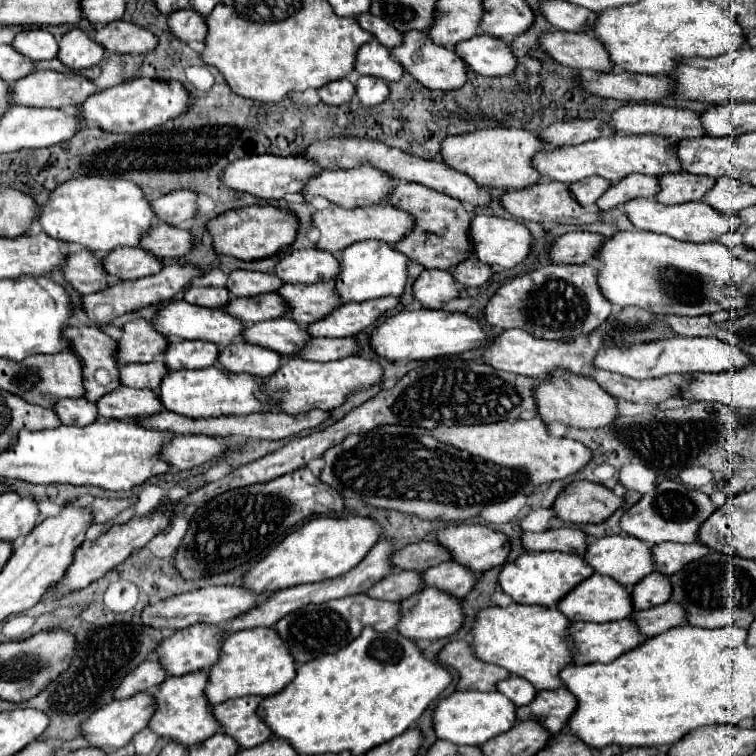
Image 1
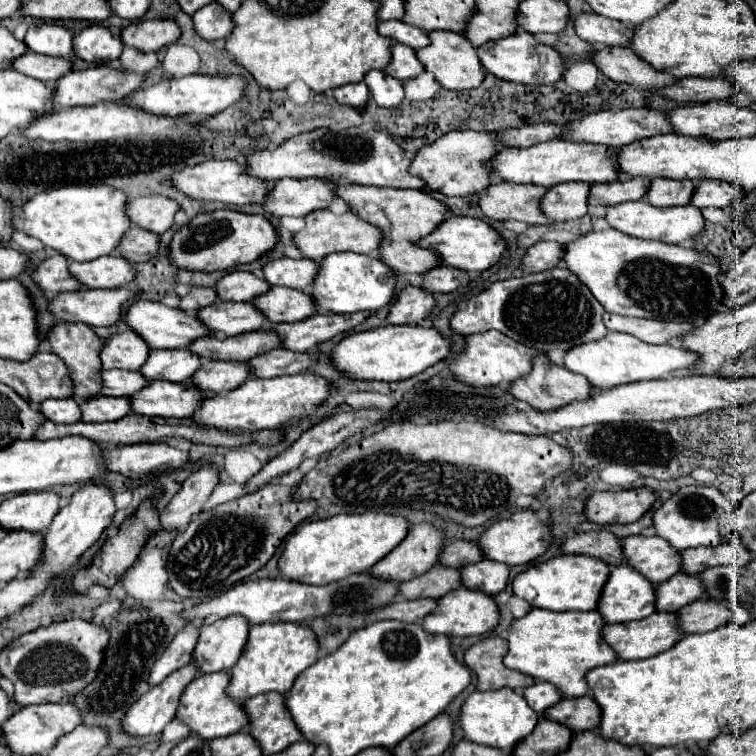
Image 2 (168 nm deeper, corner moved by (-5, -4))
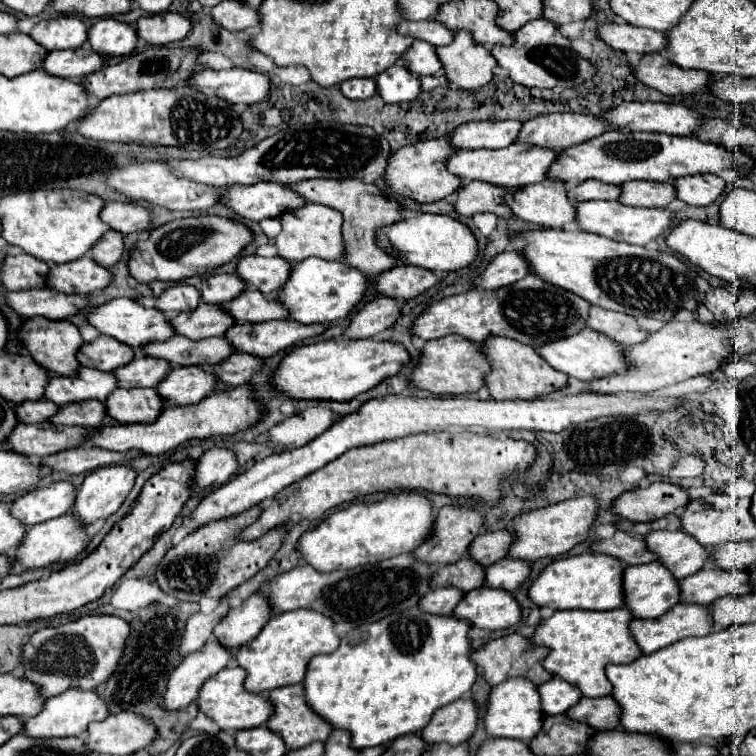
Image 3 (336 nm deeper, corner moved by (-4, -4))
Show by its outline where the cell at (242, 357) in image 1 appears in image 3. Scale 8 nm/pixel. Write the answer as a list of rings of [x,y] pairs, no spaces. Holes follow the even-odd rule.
[[[177,366],[171,368],[167,378],[157,386],[159,396],[167,398],[169,402],[197,404],[217,386],[217,376],[213,372],[203,370],[201,366]]]

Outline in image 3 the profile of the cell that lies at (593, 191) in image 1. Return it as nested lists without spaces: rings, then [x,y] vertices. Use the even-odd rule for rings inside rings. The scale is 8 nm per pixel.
[[[547,178],[541,184],[509,190],[505,202],[517,218],[545,228],[563,228],[577,218],[577,208],[567,198],[567,184],[559,180]]]

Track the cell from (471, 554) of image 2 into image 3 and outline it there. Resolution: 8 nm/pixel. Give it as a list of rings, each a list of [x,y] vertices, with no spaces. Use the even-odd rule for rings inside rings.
[[[507,530],[483,532],[469,546],[469,556],[473,560],[477,560],[477,564],[481,564],[483,568],[487,568],[489,564],[493,564],[493,562],[497,562],[497,560],[501,560],[501,558],[507,556],[511,540],[513,540],[513,536]]]

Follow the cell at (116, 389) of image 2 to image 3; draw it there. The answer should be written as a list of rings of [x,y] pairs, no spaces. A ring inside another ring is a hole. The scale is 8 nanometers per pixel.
[[[79,368],[79,374],[73,378],[55,376],[47,388],[45,398],[53,400],[57,406],[65,406],[69,402],[85,402],[85,400],[101,400],[117,390],[117,376],[113,372],[101,372],[95,368]]]

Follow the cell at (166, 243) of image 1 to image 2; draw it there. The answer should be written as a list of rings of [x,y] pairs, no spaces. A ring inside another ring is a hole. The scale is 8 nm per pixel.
[[[130,226],[118,244],[118,254],[132,264],[146,262],[158,252],[158,236],[152,232],[144,232],[138,226]]]

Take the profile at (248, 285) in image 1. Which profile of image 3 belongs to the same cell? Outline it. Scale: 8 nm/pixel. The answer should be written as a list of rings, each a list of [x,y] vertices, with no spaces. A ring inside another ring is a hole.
[[[213,274],[201,284],[201,300],[207,304],[223,304],[237,298],[245,290],[245,282],[237,274]]]

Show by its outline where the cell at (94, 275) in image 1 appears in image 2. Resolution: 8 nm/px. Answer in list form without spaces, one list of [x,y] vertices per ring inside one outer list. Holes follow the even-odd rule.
[[[58,254],[50,256],[38,264],[32,272],[32,280],[44,292],[54,292],[54,294],[80,288],[80,284],[68,272],[68,260],[62,260],[62,256],[58,256]]]

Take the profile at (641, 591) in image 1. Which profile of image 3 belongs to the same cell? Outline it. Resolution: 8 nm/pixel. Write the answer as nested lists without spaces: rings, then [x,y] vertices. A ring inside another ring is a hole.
[[[701,568],[693,576],[679,580],[679,588],[681,588],[679,602],[683,604],[711,604],[719,596],[747,594],[751,590],[747,572],[719,568]]]

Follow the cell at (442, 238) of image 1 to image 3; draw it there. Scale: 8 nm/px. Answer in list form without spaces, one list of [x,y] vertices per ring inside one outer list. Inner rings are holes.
[[[315,178],[315,180],[303,180],[295,186],[291,186],[295,192],[299,192],[305,200],[313,204],[323,204],[329,208],[335,208],[343,214],[343,238],[345,238],[345,260],[347,264],[359,268],[363,274],[381,274],[387,272],[391,266],[397,266],[397,260],[393,256],[385,256],[381,248],[375,244],[375,232],[377,228],[383,228],[383,224],[395,224],[397,220],[403,220],[403,204],[395,198],[385,196],[375,184],[345,178],[345,180],[333,180],[333,178]]]

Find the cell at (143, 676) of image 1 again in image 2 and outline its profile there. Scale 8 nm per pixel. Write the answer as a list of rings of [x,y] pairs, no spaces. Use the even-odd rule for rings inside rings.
[[[186,626],[176,634],[172,644],[164,650],[164,654],[158,658],[158,662],[150,672],[152,686],[160,684],[168,674],[186,666],[192,660],[192,652],[198,642],[198,636],[200,636],[200,628],[194,628],[194,626]]]

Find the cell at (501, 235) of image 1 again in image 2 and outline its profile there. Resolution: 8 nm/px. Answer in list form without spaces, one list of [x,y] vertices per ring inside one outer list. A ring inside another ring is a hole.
[[[450,216],[434,232],[430,232],[426,238],[418,240],[416,246],[434,250],[438,254],[440,262],[446,266],[466,270],[466,272],[482,272],[482,270],[488,270],[492,264],[496,264],[498,258],[502,256],[502,252],[506,250],[506,246],[496,244],[496,240],[500,240],[500,234],[484,220],[468,218],[468,216]]]

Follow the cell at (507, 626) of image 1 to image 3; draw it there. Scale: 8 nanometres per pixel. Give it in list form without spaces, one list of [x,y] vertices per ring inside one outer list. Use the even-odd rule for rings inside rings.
[[[615,608],[615,610],[607,611],[557,610],[551,618],[543,620],[535,628],[535,632],[529,636],[529,640],[533,646],[549,648],[549,654],[543,658],[543,668],[547,672],[571,682],[583,696],[599,698],[599,696],[609,696],[609,692],[611,692],[611,684],[605,676],[605,666],[607,664],[629,664],[641,656],[641,650],[637,648],[635,640],[631,638],[631,632],[629,632],[631,620],[633,620],[633,616],[629,614],[627,608]]]

